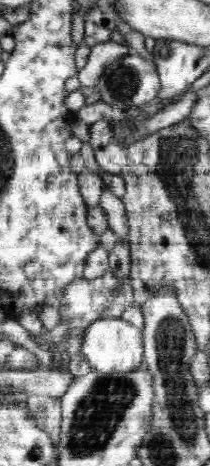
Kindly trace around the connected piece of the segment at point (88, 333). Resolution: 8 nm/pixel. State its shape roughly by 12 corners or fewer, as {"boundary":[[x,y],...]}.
{"boundary":[[119,318],[85,328],[82,356],[102,374],[142,366],[142,330]]}

